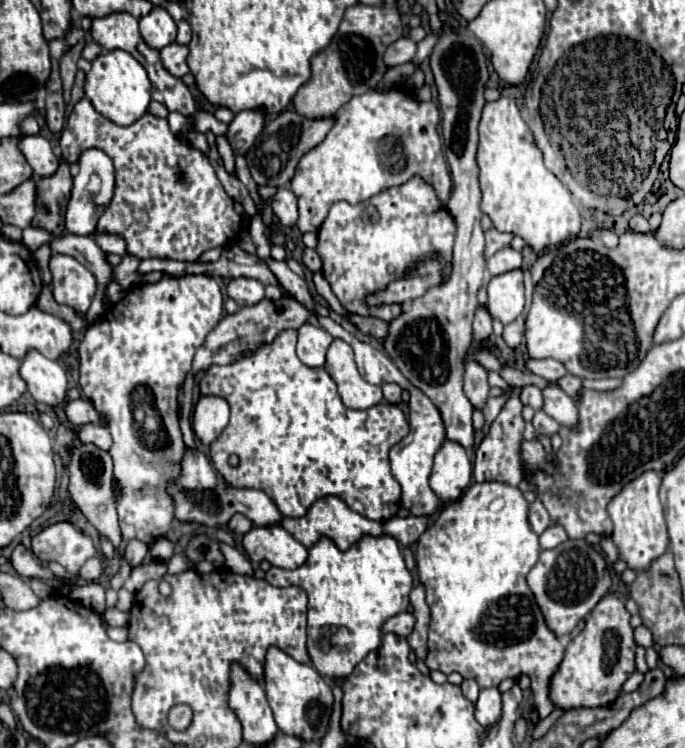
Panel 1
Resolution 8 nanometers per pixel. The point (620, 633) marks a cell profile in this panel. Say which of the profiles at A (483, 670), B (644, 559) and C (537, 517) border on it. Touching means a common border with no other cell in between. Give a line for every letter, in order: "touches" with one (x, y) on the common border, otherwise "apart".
A: touches (551, 677)
B: apart
C: apart

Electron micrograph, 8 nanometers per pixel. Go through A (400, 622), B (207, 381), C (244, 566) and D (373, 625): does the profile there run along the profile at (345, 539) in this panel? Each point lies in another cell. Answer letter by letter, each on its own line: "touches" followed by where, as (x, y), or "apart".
A: apart
B: touches (343, 502)
C: apart
D: touches (337, 546)

